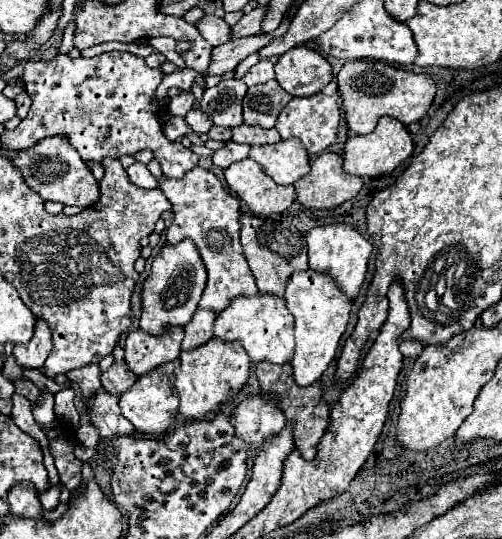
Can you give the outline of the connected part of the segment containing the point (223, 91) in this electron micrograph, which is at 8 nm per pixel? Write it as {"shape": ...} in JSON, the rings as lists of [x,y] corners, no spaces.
{"shape":[[[221,80],[217,86],[207,88],[203,92],[201,110],[213,120],[217,126],[233,128],[243,124],[241,116],[241,100],[247,92],[243,80]]]}

